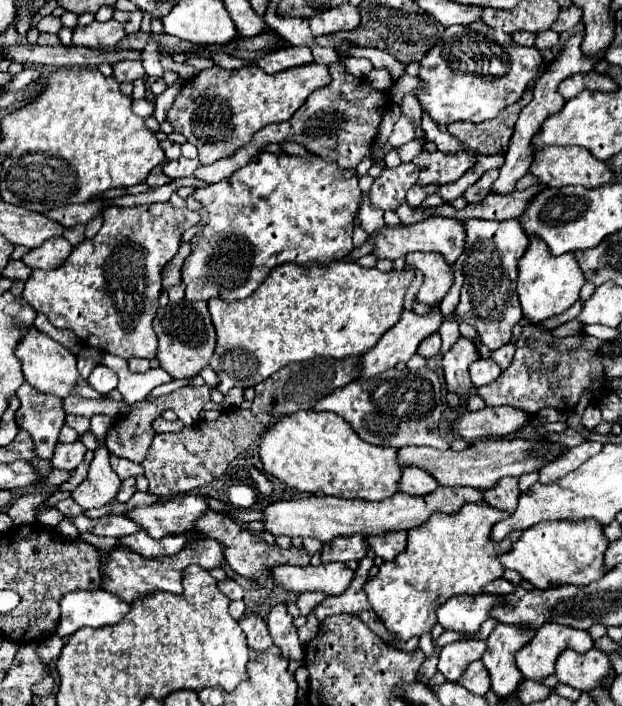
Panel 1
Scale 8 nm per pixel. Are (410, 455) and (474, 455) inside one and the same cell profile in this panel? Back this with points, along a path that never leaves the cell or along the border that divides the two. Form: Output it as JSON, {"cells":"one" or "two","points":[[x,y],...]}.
{"cells":"one","points":[[442,461]]}

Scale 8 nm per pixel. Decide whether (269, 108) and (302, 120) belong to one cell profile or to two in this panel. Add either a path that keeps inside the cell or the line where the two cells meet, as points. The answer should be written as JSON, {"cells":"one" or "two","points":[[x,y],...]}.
{"cells":"two","points":[[249,142],[261,128],[290,120],[293,114],[303,107],[305,100],[308,100],[308,97],[314,91],[324,87]]}

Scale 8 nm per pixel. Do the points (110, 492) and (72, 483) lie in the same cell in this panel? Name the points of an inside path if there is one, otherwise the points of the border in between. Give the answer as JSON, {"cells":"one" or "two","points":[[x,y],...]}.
{"cells":"two","points":[[71,493],[81,482],[86,480],[89,465],[94,458],[94,452]]}

